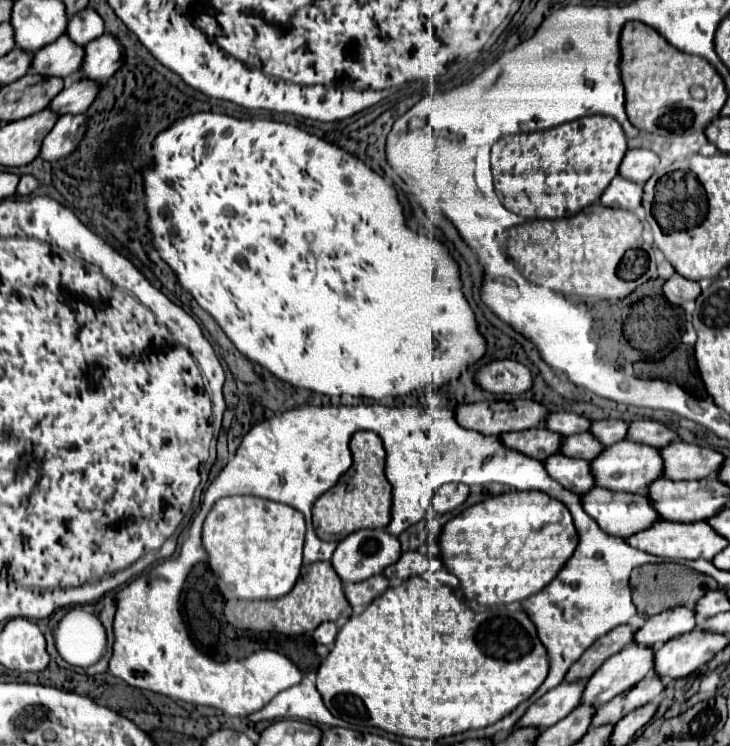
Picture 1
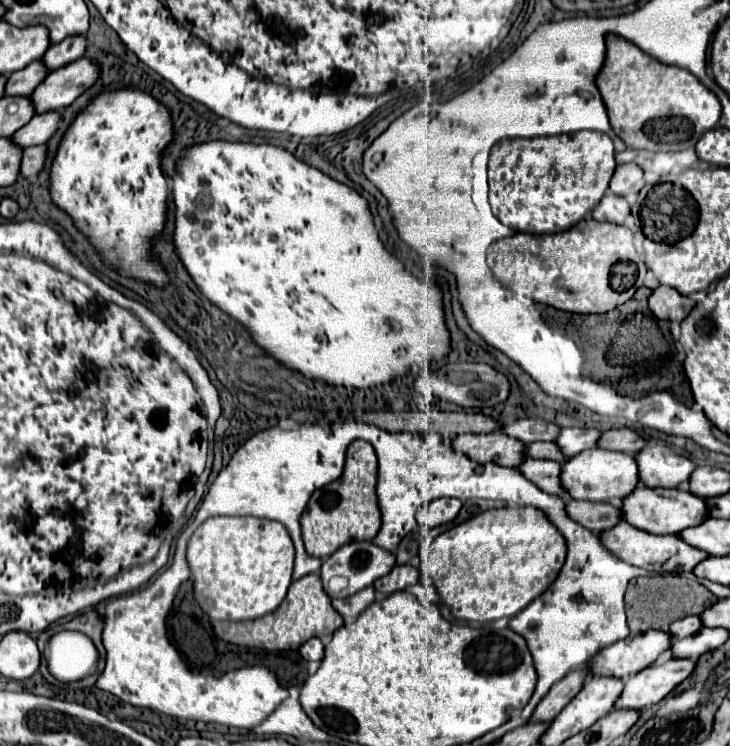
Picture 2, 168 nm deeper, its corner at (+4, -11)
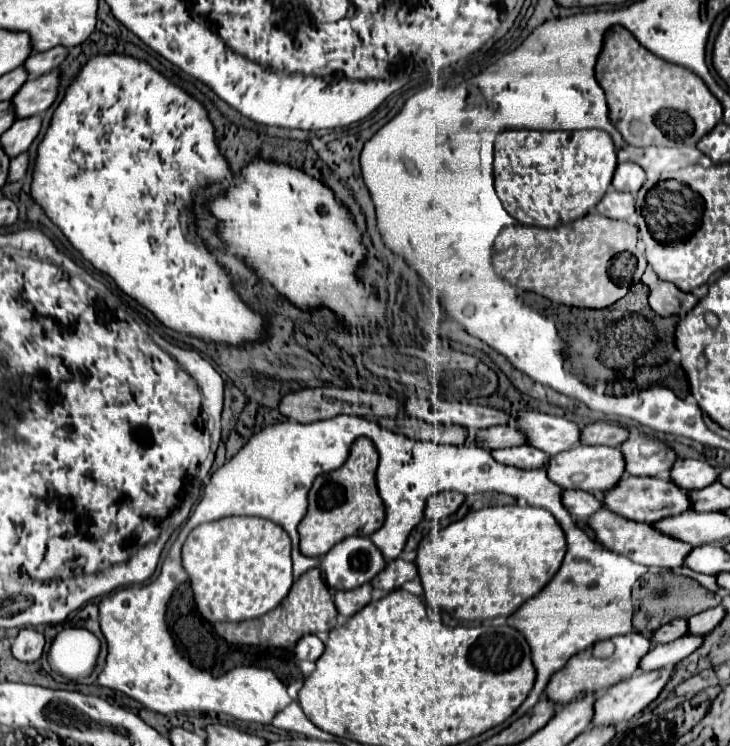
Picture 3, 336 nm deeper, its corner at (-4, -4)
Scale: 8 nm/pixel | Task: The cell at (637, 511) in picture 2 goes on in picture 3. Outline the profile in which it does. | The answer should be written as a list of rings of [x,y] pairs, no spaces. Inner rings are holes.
[[[623,476],[623,484],[619,484],[619,488],[611,488],[611,492],[605,492],[603,502],[615,514],[635,520],[635,522],[647,522],[647,524],[655,524],[667,516],[675,516],[675,514],[693,510],[693,502],[691,502],[689,494],[683,488],[679,488],[677,484],[673,484],[671,480],[663,480],[663,478],[647,480],[647,478]]]

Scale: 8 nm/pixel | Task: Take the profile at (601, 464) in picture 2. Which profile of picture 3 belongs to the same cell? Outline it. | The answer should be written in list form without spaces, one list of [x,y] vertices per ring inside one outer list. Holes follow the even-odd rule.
[[[577,444],[571,448],[571,452],[561,452],[559,456],[551,458],[551,464],[547,468],[549,478],[567,490],[585,490],[593,496],[603,498],[603,494],[619,484],[619,480],[625,474],[625,456],[619,448],[611,446],[589,446],[589,444]]]

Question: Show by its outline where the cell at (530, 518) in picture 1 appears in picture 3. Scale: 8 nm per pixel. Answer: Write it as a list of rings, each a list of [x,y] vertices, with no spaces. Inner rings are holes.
[[[515,504],[469,512],[463,520],[427,534],[415,564],[431,608],[443,608],[457,620],[487,620],[509,616],[533,598],[559,570],[565,548],[565,534],[551,512]],[[429,586],[437,592],[429,592]]]

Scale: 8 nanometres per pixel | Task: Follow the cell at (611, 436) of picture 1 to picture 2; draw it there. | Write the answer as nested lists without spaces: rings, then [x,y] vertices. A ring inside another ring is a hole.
[[[561,429],[559,431],[559,439],[555,439],[555,445],[567,455],[573,457],[585,449],[593,449],[597,447],[597,439],[599,439],[599,431],[597,429]]]

